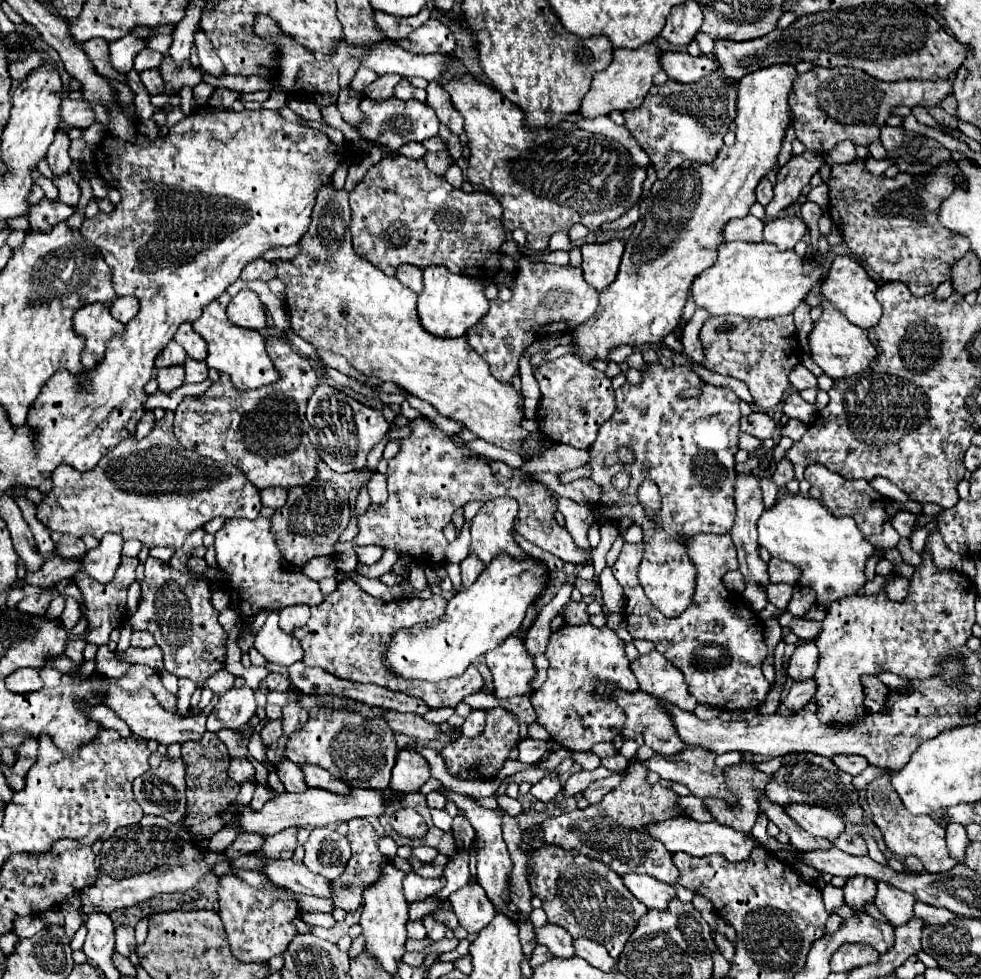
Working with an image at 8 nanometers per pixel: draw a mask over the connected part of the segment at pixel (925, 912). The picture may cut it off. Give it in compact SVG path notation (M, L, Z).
M915 903L915 917L923 917L923 921L935 925L935 923L951 923L955 921L955 913L943 907L931 907L931 905L923 905L923 903Z

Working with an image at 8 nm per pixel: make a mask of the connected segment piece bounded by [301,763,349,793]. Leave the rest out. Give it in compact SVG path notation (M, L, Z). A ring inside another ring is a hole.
M311 763L301 765L301 771L303 771L305 783L309 787L321 787L321 789L327 789L327 791L333 791L333 793L347 793L347 789L349 789L343 781L335 779L329 771L319 769L319 767L311 765Z

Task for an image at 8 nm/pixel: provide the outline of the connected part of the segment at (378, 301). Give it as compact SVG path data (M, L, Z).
M325 183L317 193L317 203L313 207L313 221L307 233L297 243L299 253L295 259L283 261L275 259L277 279L285 283L287 289L287 313L291 319L291 329L309 341L319 351L331 351L343 355L351 367L355 367L365 377L377 377L381 381L391 381L403 387L407 393L417 395L419 399L431 403L443 417L465 423L479 439L485 439L493 445L499 445L509 451L519 451L519 443L527 437L527 431L519 427L523 419L519 405L523 403L521 395L501 381L497 381L487 361L477 355L465 337L443 339L431 337L417 319L415 301L417 293L403 287L397 277L389 277L361 259L351 245L351 207L349 193L345 189L335 189L333 183Z

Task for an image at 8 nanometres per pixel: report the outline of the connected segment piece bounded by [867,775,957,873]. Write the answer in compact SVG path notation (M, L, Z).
M889 775L875 779L873 783L867 785L867 799L869 799L869 807L871 807L871 817L873 817L875 825L881 829L885 845L891 849L891 853L901 855L901 857L915 855L923 863L925 871L929 871L929 873L943 873L957 865L957 861L949 857L949 851L945 845L945 829L941 825L937 825L929 815L907 813L903 801L891 787Z

